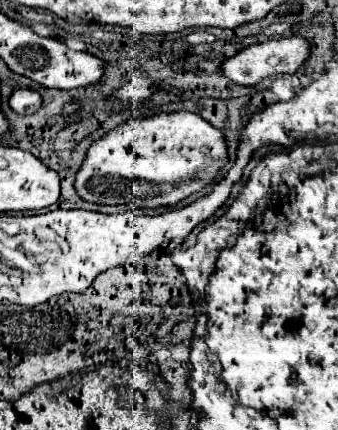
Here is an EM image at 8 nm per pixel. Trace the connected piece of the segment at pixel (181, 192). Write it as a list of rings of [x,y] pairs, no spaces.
[[[160,112],[146,118],[128,118],[96,140],[76,172],[74,190],[82,200],[96,204],[136,204],[136,208],[172,206],[208,186],[226,162],[226,142],[220,130],[192,112]]]

